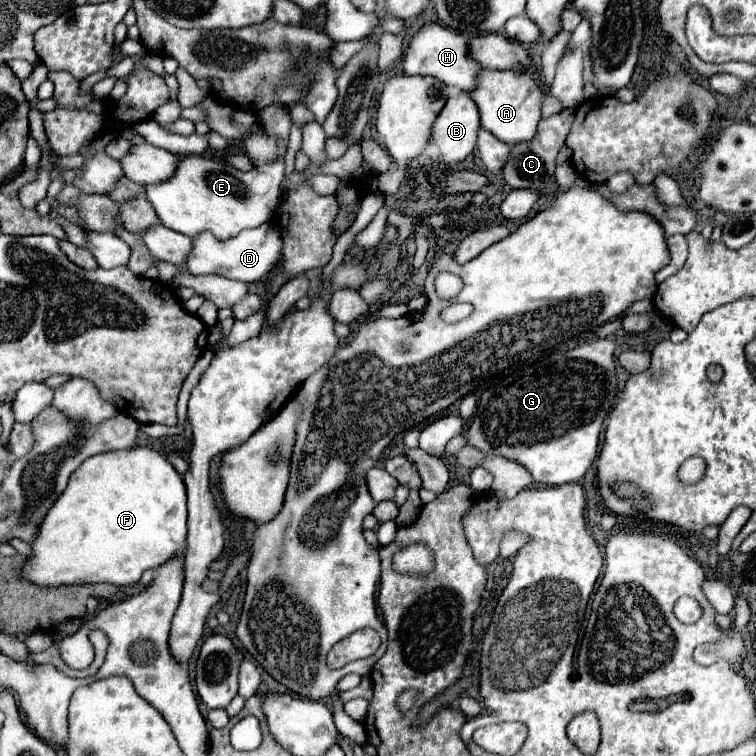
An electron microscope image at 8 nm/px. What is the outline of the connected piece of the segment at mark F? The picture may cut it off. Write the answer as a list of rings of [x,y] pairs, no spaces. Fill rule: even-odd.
[[[151,447],[109,451],[89,457],[71,475],[67,489],[49,509],[37,537],[31,543],[33,557],[23,569],[23,577],[41,587],[85,585],[85,583],[137,583],[143,571],[155,569],[185,553],[187,547],[187,495],[183,477],[167,461],[165,453]]]

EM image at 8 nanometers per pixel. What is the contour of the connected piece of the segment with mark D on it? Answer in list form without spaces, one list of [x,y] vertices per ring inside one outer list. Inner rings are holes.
[[[269,221],[261,227],[245,229],[235,239],[227,239],[227,241],[219,241],[211,233],[197,235],[193,239],[193,251],[185,267],[189,269],[191,275],[223,275],[227,279],[253,283],[275,269],[275,265],[281,261],[281,251],[283,251],[281,231],[273,221]]]

